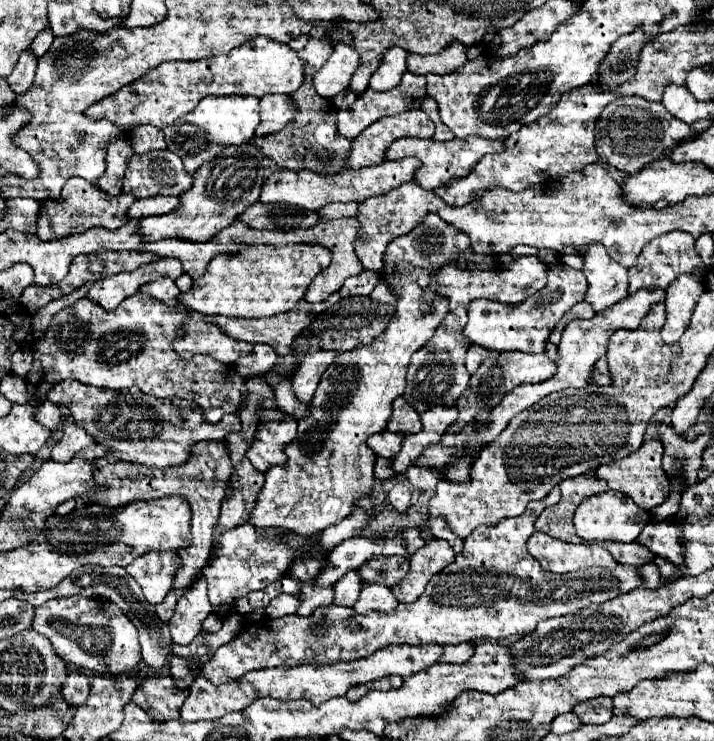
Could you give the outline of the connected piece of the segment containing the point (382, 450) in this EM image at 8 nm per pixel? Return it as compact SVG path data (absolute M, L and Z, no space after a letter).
M384 430L384 432L380 432L380 434L370 436L370 438L368 438L368 446L374 450L376 456L394 458L394 456L400 452L402 440L404 440L402 434L394 434L394 432Z

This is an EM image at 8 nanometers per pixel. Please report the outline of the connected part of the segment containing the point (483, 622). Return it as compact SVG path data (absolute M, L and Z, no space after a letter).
M554 486L550 494L538 502L530 502L526 512L500 520L496 526L478 526L466 540L464 550L456 554L456 562L452 562L452 568L444 568L440 574L432 576L430 584L426 586L426 592L414 602L414 604L398 604L398 608L392 614L382 612L368 612L368 614L356 614L352 608L346 606L324 606L314 612L310 618L300 616L284 616L280 620L268 620L264 622L264 640L258 636L248 640L248 630L242 630L242 634L216 650L214 658L202 666L202 676L208 678L212 684L224 684L242 678L246 672L252 670L264 670L264 668L292 668L300 664L336 664L336 662L348 662L366 658L368 654L394 646L394 644L408 644L408 646L424 646L424 644L460 644L470 640L498 640L508 636L526 636L536 630L536 624L546 618L574 614L590 604L600 604L606 600L612 600L618 596L618 592L630 592L640 586L640 574L636 574L636 566L622 566L616 568L586 568L578 572L568 574L552 574L546 572L526 550L526 540L534 534L534 522L540 516L540 512L560 500L560 488Z

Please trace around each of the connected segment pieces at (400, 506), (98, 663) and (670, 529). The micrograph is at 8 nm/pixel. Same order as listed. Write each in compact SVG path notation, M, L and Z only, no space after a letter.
M396 482L394 488L392 488L390 494L388 494L388 502L390 502L390 504L394 506L394 510L398 510L398 512L406 512L406 510L408 510L410 498L412 498L412 492L410 492L410 488L408 488L406 484L402 484L402 482Z
M84 596L48 600L36 608L32 628L52 642L54 652L66 664L74 664L102 676L126 674L140 664L138 630L126 614L108 600Z
M650 522L638 542L646 546L650 552L668 558L670 562L680 566L680 558L684 558L684 548L680 546L680 530L672 522Z

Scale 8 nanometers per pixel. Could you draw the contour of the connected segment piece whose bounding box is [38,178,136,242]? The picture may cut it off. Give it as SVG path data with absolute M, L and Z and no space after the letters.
M70 178L62 188L64 202L44 202L38 218L38 238L44 242L64 238L70 234L82 234L94 226L102 226L106 230L116 230L128 222L128 208L136 200L132 194L120 194L116 198L100 192L96 184L84 182L82 178Z

